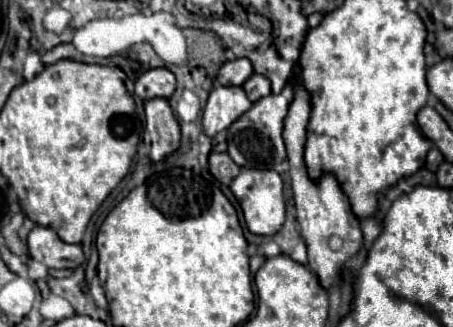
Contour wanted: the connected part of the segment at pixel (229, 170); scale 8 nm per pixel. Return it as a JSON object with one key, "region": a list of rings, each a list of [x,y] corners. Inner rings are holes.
{"region":[[[211,152],[209,154],[209,170],[221,184],[231,184],[231,180],[239,174],[241,168],[229,158],[227,152],[225,154]]]}

